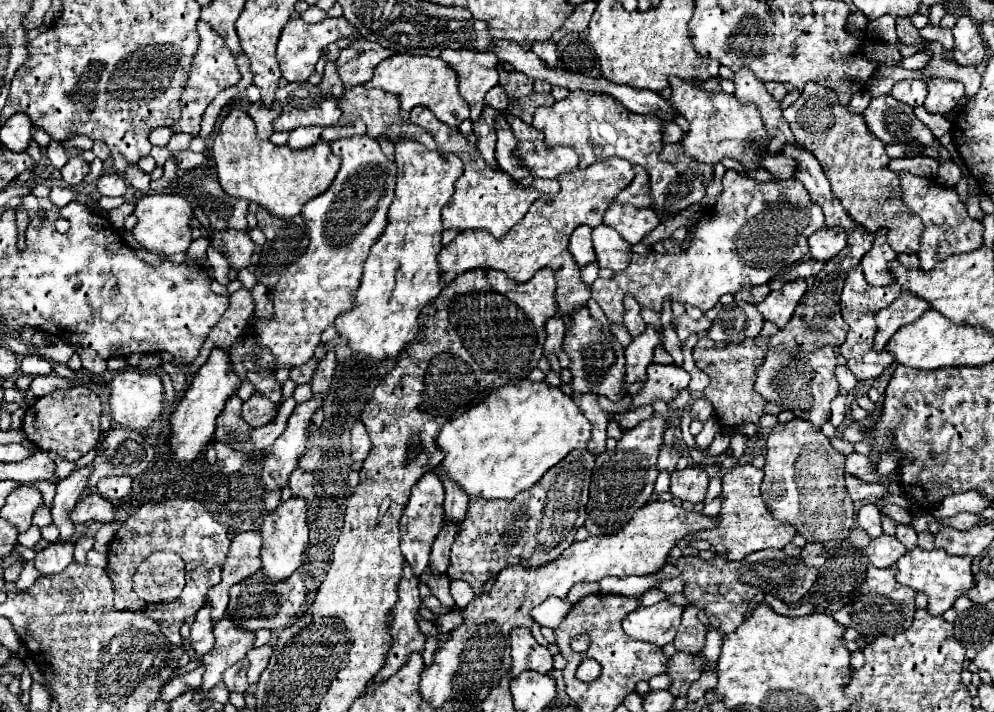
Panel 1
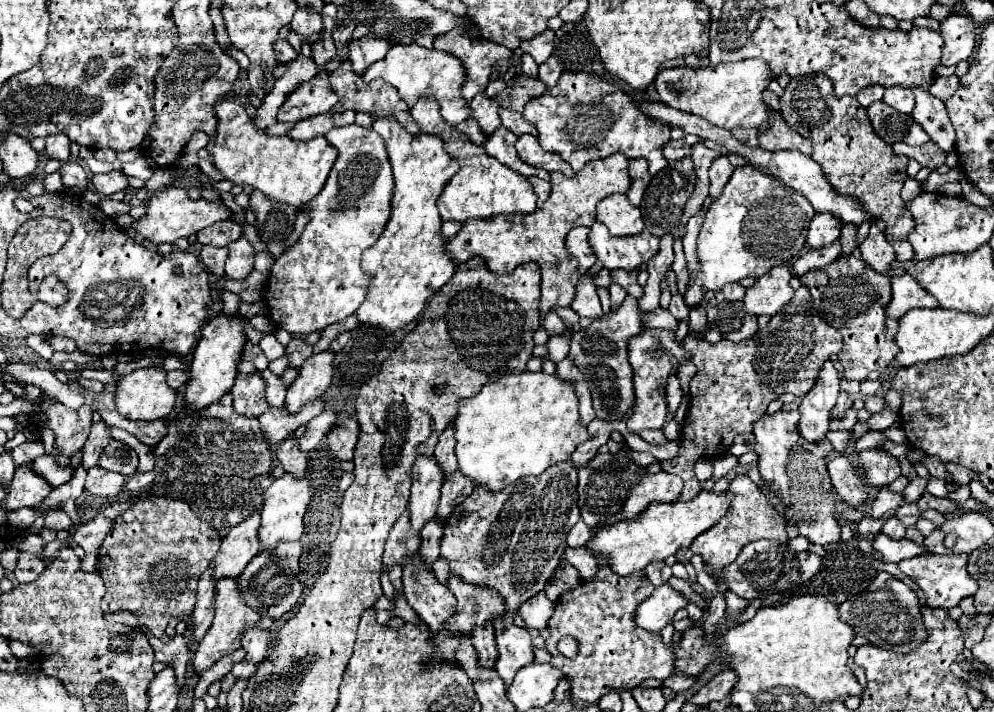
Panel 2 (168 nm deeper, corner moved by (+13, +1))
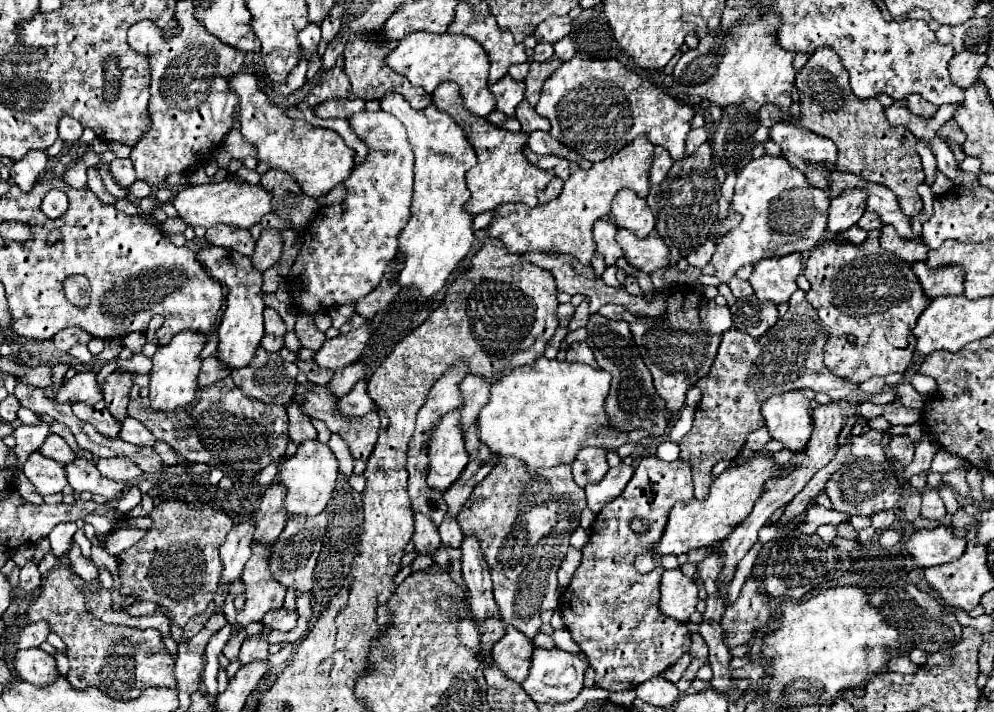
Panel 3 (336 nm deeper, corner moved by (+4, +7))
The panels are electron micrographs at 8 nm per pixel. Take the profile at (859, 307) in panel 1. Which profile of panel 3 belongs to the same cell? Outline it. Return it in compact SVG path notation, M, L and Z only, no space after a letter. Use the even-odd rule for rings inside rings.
M866 237L862 245L838 243L830 239L820 243L810 253L804 275L812 285L810 291L806 293L806 301L816 309L818 319L822 321L822 329L828 335L824 357L830 373L860 385L874 375L884 377L896 371L906 371L916 349L914 345L916 339L912 337L912 329L920 313L930 305L928 297L924 297L924 289L920 289L920 281L916 281L916 275L912 273L910 263L882 249L876 237ZM848 335L856 337L856 345L848 343Z

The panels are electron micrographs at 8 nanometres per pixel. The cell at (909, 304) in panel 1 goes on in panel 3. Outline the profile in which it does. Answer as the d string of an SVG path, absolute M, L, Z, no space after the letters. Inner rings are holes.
M924 263L912 265L918 275L924 293L934 299L940 295L962 295L964 293L964 271L958 265L948 265L948 269L928 269Z

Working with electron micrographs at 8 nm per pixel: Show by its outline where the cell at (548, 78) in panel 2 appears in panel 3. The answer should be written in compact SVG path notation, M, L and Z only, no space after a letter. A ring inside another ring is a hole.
M564 37L564 39L556 41L556 43L554 43L554 53L556 53L562 61L572 59L572 55L576 53L576 49L574 49L574 41L572 41L570 37Z

